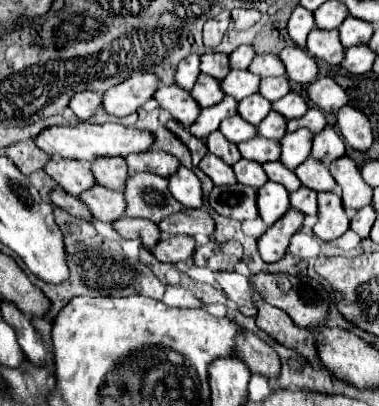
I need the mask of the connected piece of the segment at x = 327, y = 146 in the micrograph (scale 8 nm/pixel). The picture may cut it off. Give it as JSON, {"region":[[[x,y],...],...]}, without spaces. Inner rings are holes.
{"region":[[[326,126],[322,132],[314,134],[314,142],[312,142],[312,158],[322,160],[326,166],[344,156],[344,140],[338,136],[338,132],[330,126]]]}

